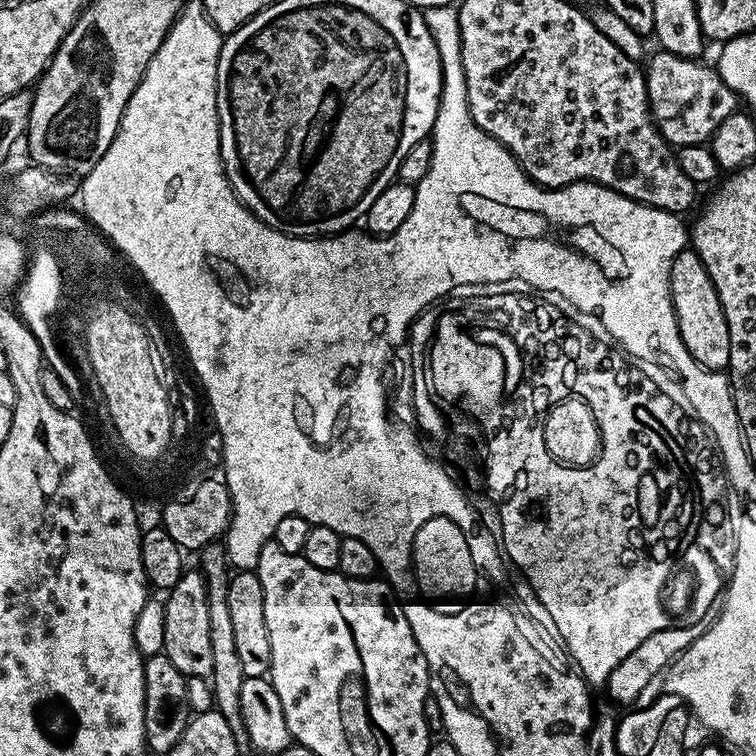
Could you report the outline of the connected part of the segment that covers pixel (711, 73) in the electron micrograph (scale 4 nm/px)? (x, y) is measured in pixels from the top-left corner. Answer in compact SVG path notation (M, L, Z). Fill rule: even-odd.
M656 50L656 53L651 56L652 53L646 60L644 81L648 91L648 110L652 113L652 120L660 132L660 136L677 149L691 144L707 145L711 141L712 135L718 130L718 126L722 126L722 122L726 122L726 118L730 118L730 114L737 111L737 96L730 90L730 86L726 86L726 82L722 82L720 73L711 63L700 64L704 62L699 59L687 60L678 54L670 54L663 50Z

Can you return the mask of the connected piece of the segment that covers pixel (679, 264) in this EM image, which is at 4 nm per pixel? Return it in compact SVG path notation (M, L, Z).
M679 252L670 266L668 288L672 291L672 308L676 311L676 321L686 350L703 368L713 370L727 369L730 362L730 330L726 326L724 307L706 274L706 266L697 258L695 252Z

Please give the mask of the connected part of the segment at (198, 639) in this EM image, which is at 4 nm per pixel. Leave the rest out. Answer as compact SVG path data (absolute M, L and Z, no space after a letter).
M185 571L184 577L170 589L164 600L164 613L166 630L163 655L168 656L174 666L178 666L183 676L211 677L214 657L210 647L210 606L204 578L199 571Z

